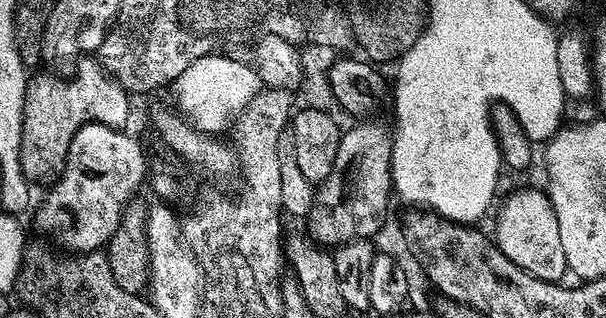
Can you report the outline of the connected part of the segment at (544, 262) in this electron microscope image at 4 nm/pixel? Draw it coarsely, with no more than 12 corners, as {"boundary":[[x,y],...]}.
{"boundary":[[543,188],[516,189],[494,240],[514,264],[560,283],[569,272]]}

